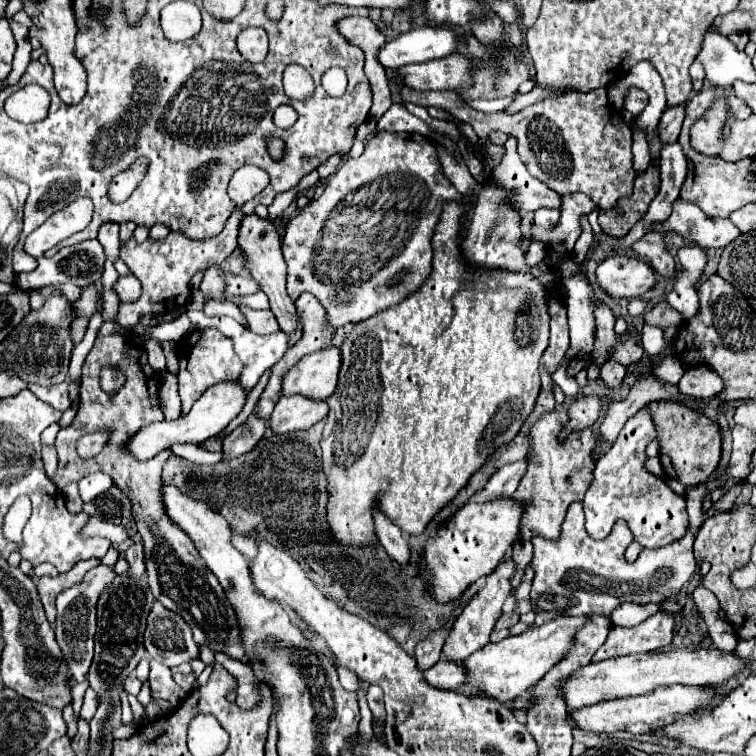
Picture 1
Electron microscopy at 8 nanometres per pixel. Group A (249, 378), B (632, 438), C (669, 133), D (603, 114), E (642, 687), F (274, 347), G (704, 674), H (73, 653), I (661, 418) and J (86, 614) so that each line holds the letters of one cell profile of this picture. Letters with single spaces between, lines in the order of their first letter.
A F
B
C
D
E G
H J
I

